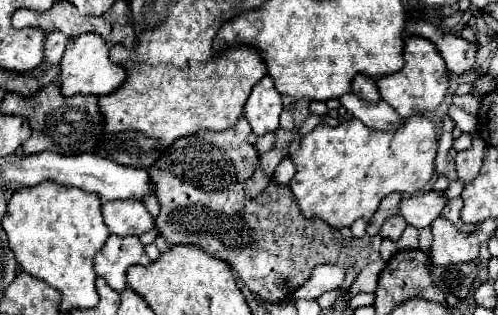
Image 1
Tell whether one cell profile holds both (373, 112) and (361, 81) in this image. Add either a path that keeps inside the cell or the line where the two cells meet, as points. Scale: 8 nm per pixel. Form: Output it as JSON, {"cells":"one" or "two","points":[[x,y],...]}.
{"cells":"two","points":[[352,92],[359,95],[359,97],[365,99],[365,101],[369,101],[369,103],[378,103],[380,100],[382,100]]}

